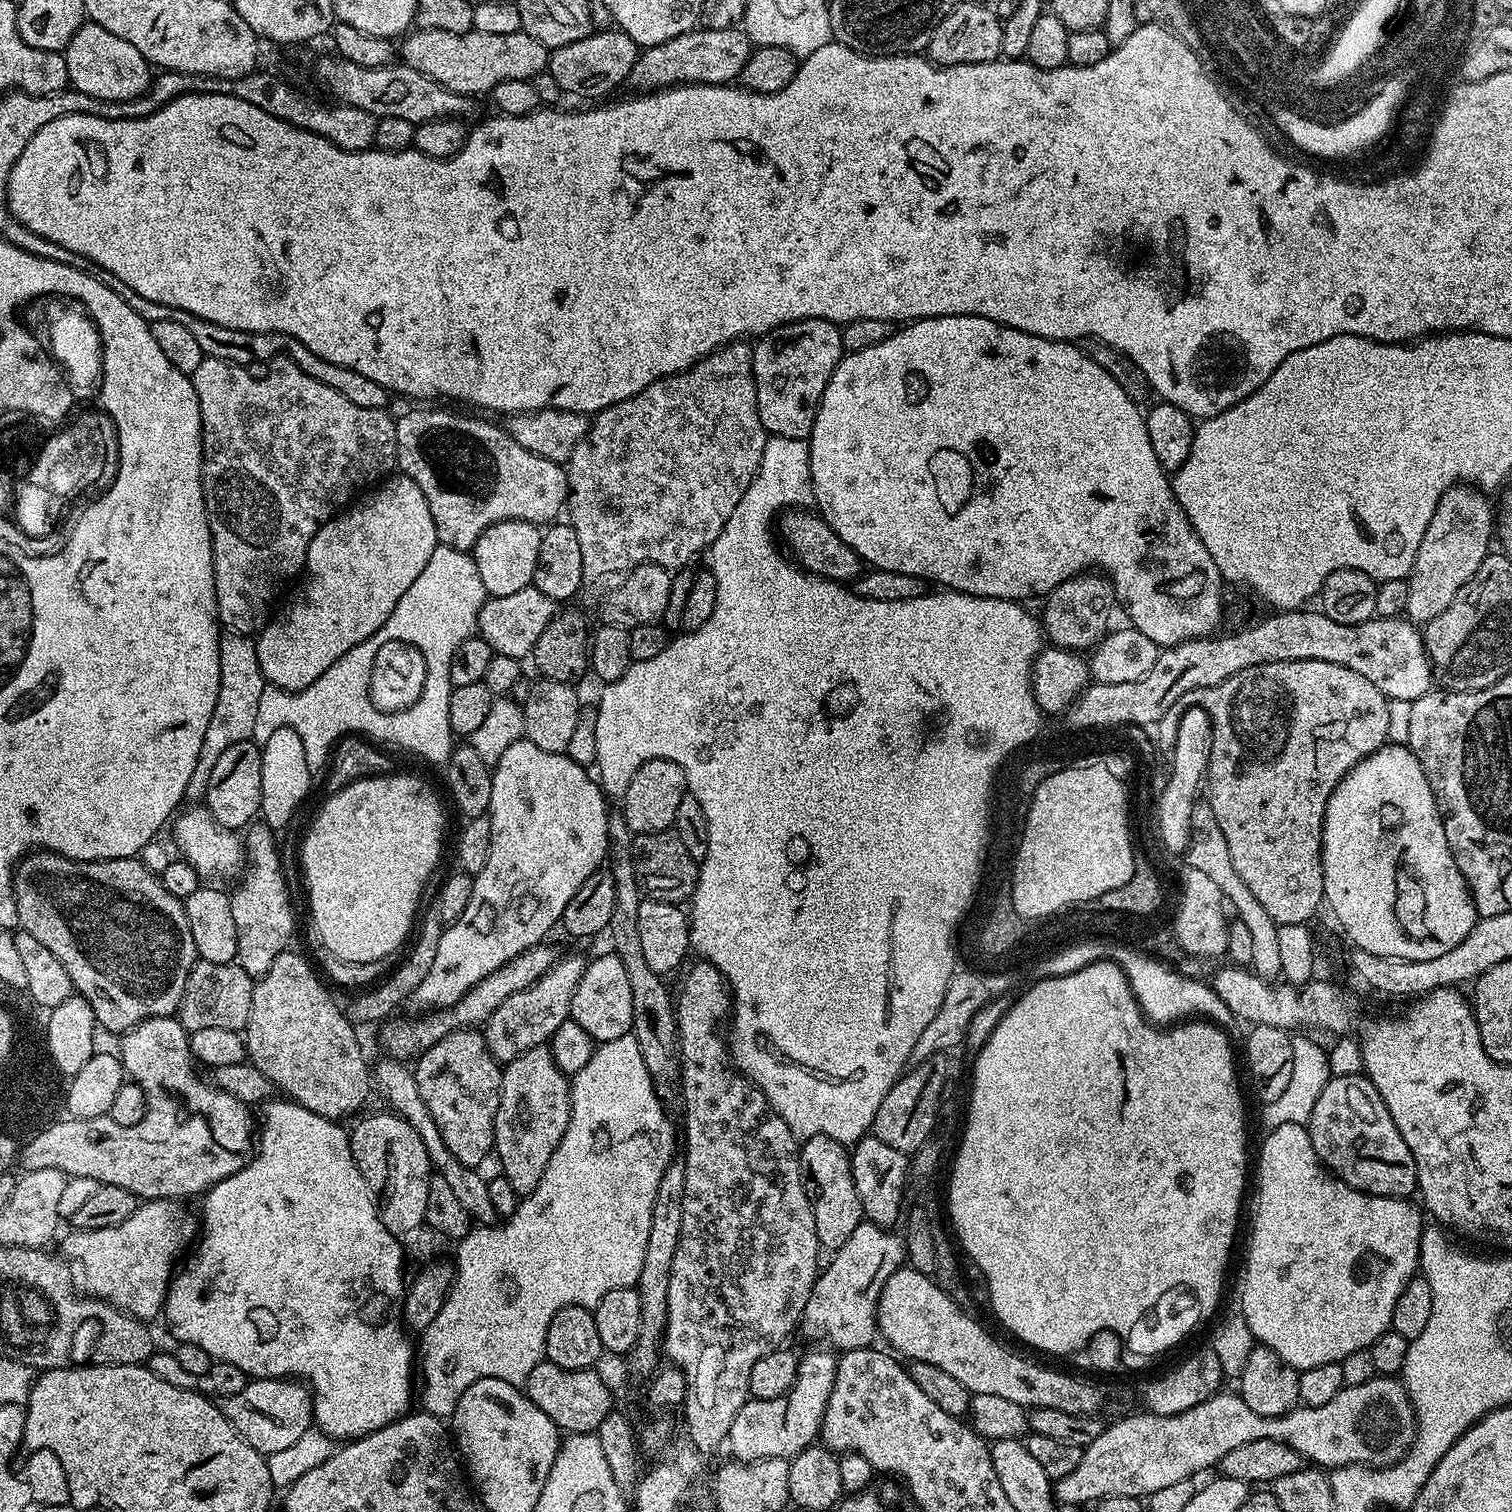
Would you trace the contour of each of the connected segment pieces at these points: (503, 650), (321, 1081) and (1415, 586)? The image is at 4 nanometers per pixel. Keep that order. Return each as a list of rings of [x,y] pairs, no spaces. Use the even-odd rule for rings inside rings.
[[[536,587],[518,590],[505,596],[488,596],[478,614],[478,635],[492,647],[497,656],[523,661],[531,657],[532,648],[542,638],[542,630],[550,626],[558,611],[557,601],[546,598]],[[525,656],[525,657],[524,657]]]
[[[292,951],[278,954],[278,958],[274,958],[274,966],[270,966],[270,970],[253,983],[248,1027],[242,1032],[246,1056],[252,1065],[266,1074],[266,1078],[270,1078],[273,1086],[284,1091],[281,1093],[287,1099],[327,1120],[340,1122],[343,1116],[355,1117],[355,1112],[367,1102],[368,1091],[373,1091],[370,1060],[368,1064],[356,1037],[357,1029],[348,1019],[345,1009],[341,1005],[339,1008],[335,998],[328,993],[329,985],[321,979],[315,967],[312,969],[298,953]]]
[[[1461,482],[1454,488],[1447,488],[1434,510],[1434,518],[1430,518],[1430,526],[1426,526],[1426,534],[1422,534],[1422,542],[1418,546],[1418,554],[1414,558],[1412,572],[1408,576],[1410,599],[1406,601],[1406,616],[1413,624],[1423,626],[1429,624],[1450,602],[1454,602],[1454,594],[1478,574],[1478,566],[1490,554],[1488,548],[1494,544],[1494,508],[1488,505],[1489,497],[1475,486]]]

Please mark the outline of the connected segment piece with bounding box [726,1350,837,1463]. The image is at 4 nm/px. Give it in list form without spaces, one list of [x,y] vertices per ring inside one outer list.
[[[828,1350],[816,1351],[820,1352],[808,1352],[800,1356],[796,1381],[784,1396],[770,1400],[751,1399],[734,1416],[726,1444],[739,1463],[770,1457],[788,1460],[819,1437],[828,1395],[834,1386],[837,1357]]]

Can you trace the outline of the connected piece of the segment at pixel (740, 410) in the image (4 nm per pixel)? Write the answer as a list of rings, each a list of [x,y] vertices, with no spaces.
[[[733,342],[717,348],[709,356],[699,360],[687,372],[679,372],[676,376],[667,376],[665,380],[655,380],[646,390],[642,390],[634,398],[626,402],[618,402],[609,408],[595,413],[591,417],[588,433],[574,446],[574,454],[570,454],[566,465],[568,474],[568,502],[566,516],[572,528],[578,534],[578,546],[582,546],[582,588],[586,593],[596,596],[603,588],[612,590],[621,583],[623,577],[632,572],[639,564],[657,564],[669,570],[687,568],[692,559],[700,551],[711,549],[718,534],[722,534],[722,526],[730,514],[734,514],[734,506],[746,494],[750,482],[756,477],[762,462],[762,450],[768,441],[768,433],[764,431],[758,418],[758,398],[754,386],[754,370],[752,369],[753,345],[748,342]]]

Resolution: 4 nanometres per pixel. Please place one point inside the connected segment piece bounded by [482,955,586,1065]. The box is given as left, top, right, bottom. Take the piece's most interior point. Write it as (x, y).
(526, 1020)

